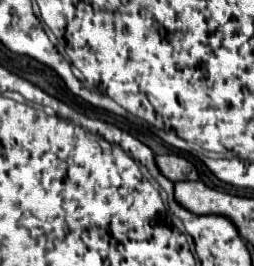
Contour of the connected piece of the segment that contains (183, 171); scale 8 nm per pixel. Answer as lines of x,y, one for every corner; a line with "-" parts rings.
155,155
157,169
169,179
169,181
191,181
197,179
197,169
179,155

